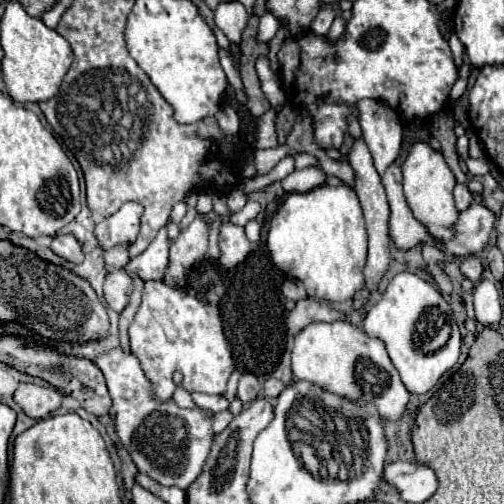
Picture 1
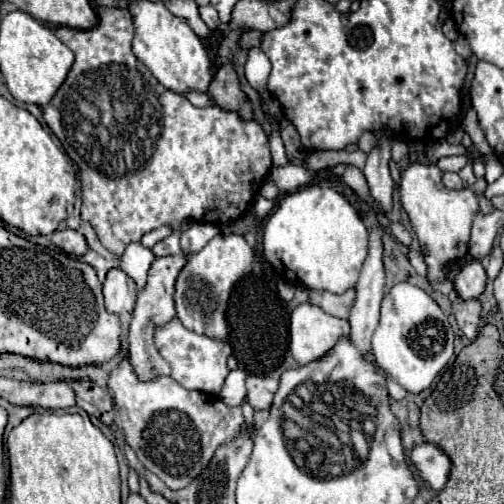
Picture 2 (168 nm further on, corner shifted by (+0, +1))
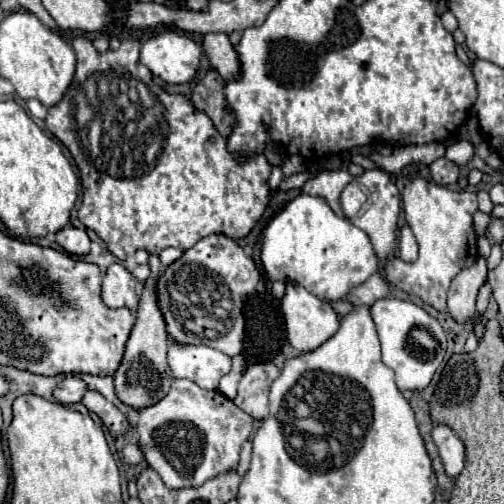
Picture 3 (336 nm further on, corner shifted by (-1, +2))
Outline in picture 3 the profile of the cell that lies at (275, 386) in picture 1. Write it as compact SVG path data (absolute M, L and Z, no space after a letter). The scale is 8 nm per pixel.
M274 362L250 364L238 384L238 394L232 402L254 420L264 420L268 416L268 392L278 374L280 368Z

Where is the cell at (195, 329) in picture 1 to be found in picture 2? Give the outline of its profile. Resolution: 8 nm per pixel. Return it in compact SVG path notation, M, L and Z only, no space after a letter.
M173 317L165 325L155 327L155 347L161 357L171 365L171 377L185 389L197 389L209 395L219 395L229 375L227 359L231 357L231 347L223 339L213 339L203 333L189 331L179 317Z

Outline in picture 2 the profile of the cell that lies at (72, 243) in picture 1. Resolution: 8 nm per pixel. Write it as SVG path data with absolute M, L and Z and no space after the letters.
M59 229L59 231L55 231L51 235L51 243L57 245L59 249L63 249L65 253L77 255L77 257L81 257L81 255L85 255L89 251L85 237L81 233L77 233L77 231L73 231L73 229Z

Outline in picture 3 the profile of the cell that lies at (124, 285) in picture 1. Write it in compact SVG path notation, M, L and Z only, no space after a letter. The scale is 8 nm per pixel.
M112 264L108 266L104 280L102 280L102 300L110 308L130 308L136 310L140 302L140 290L138 290L138 280L122 266L122 264Z

